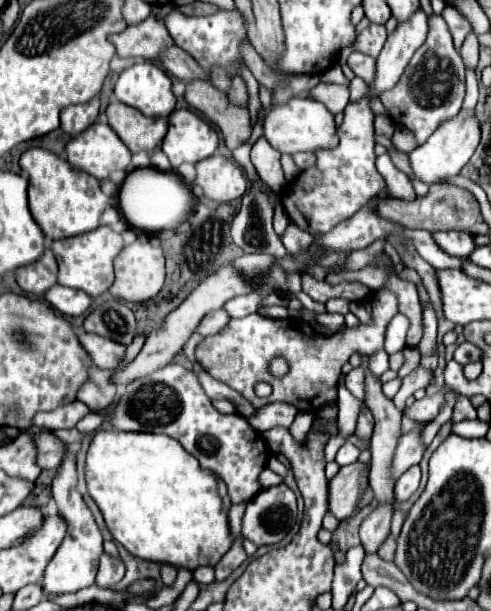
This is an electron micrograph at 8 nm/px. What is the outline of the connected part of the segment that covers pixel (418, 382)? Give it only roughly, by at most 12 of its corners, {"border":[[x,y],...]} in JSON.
{"border":[[416,367],[402,379],[392,401],[402,409],[416,389],[426,389],[434,379],[430,369]]}

